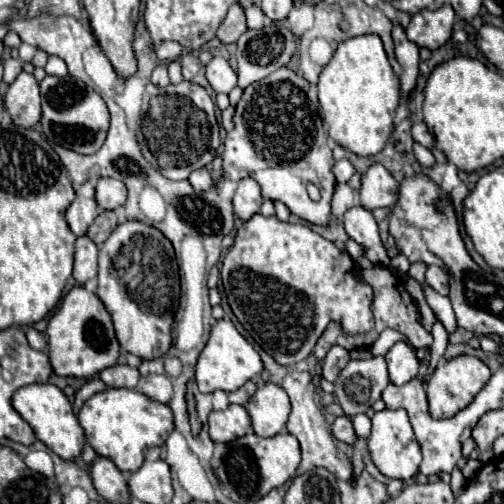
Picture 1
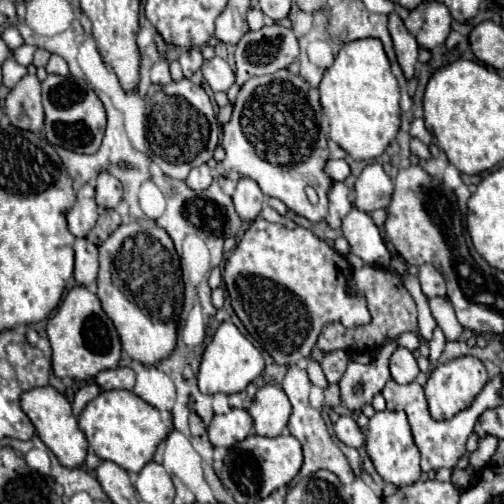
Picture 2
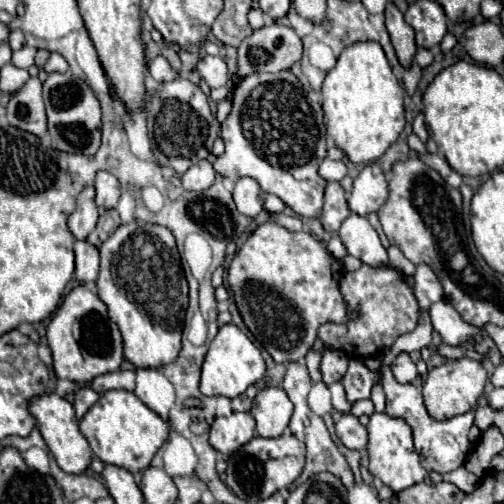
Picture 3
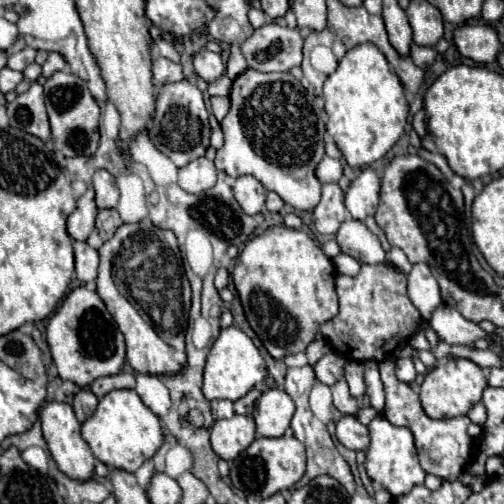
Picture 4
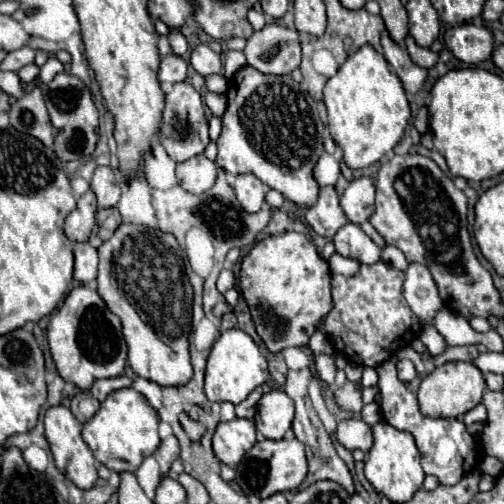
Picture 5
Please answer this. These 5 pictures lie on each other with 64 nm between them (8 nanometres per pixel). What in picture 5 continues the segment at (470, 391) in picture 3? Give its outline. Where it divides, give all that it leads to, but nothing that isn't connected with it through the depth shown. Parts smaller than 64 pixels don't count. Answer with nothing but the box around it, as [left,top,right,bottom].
[416,362,486,418]

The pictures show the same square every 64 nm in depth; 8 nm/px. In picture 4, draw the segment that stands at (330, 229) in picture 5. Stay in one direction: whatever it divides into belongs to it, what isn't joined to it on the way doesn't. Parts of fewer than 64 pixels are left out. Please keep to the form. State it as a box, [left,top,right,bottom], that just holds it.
[312,184,348,236]

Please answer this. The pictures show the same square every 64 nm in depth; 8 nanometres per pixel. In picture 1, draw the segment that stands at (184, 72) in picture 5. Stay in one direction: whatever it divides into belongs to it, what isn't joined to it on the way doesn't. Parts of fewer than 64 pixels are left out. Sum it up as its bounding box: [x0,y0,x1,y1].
[152,64,170,86]

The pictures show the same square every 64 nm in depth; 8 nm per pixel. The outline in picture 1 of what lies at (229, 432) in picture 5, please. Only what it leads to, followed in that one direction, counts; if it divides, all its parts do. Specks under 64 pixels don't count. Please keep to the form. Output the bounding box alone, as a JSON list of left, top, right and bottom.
[208,404,250,442]

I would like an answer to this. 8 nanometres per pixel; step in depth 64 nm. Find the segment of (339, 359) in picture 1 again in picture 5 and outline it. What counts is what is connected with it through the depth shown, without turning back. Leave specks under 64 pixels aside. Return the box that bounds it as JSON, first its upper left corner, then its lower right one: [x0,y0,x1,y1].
[316,354,336,384]

